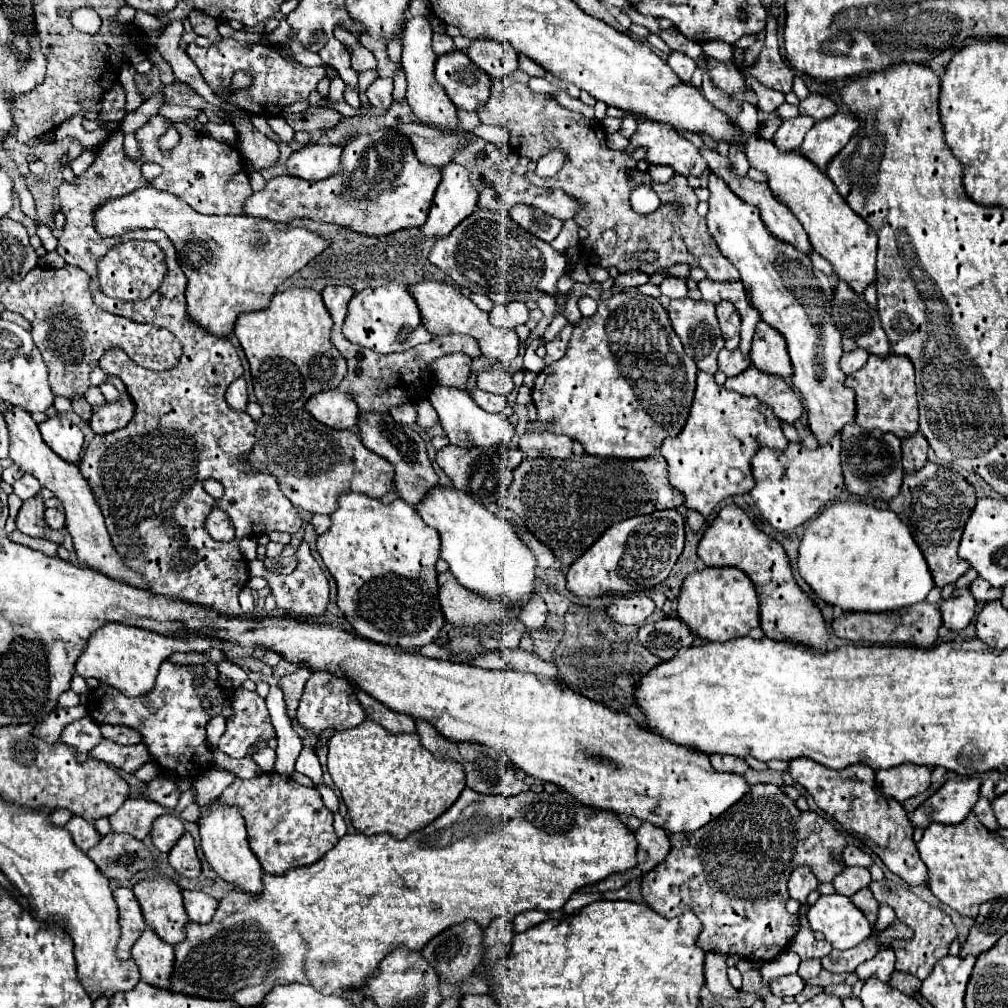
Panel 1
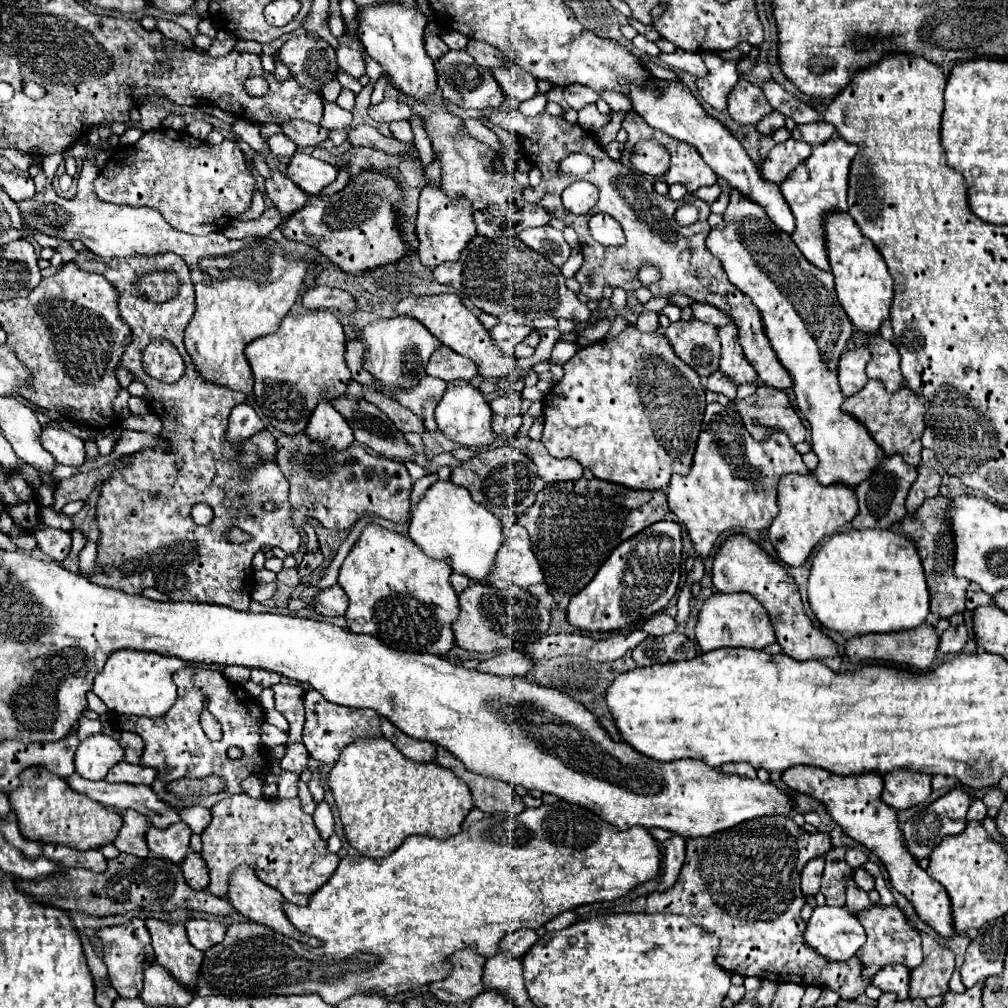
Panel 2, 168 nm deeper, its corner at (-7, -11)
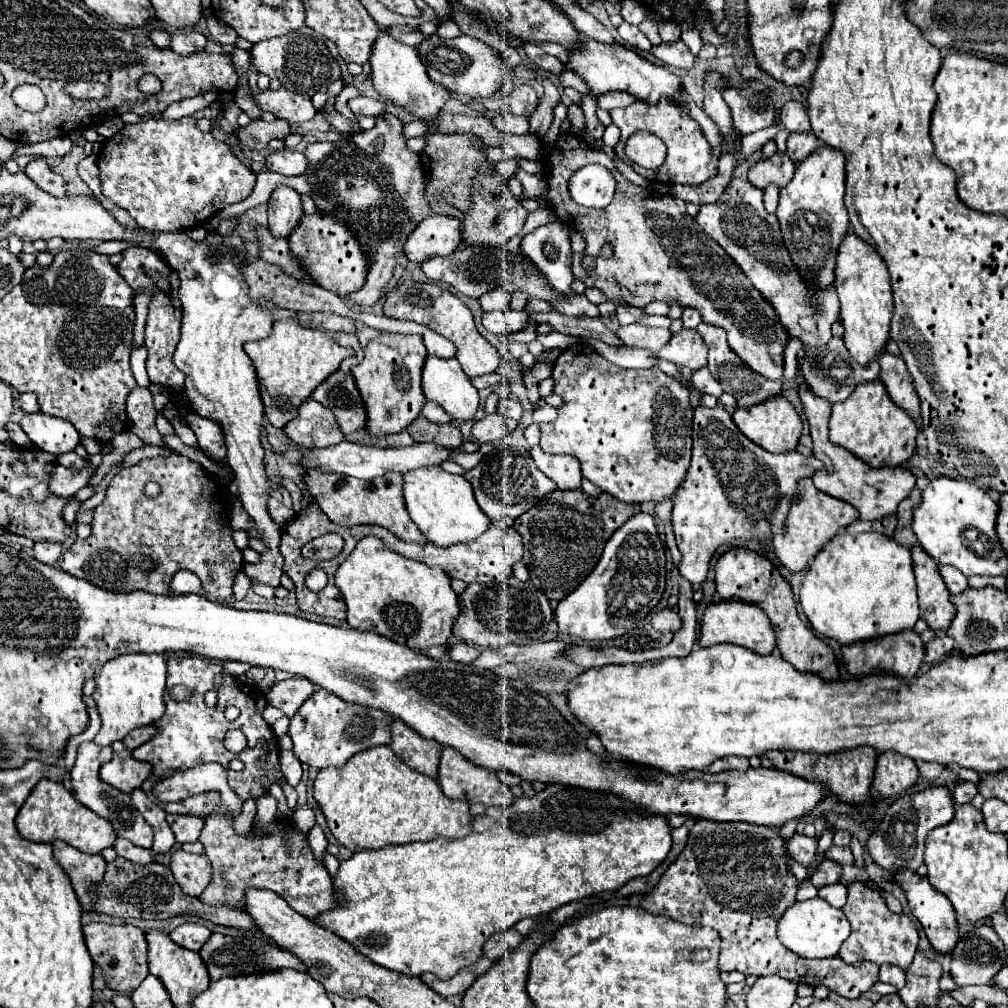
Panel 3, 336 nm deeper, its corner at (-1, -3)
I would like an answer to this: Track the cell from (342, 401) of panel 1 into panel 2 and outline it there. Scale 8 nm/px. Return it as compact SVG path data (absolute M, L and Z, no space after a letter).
M328 401L318 403L318 407L314 409L306 427L306 435L312 437L312 441L320 443L324 449L334 451L348 449L354 441L352 429L348 427L346 419L336 409L332 409Z

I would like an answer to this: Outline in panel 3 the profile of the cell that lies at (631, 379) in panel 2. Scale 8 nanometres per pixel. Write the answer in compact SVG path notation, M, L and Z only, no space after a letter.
M576 343L560 353L552 377L556 381L554 393L564 399L564 405L558 407L556 421L540 425L540 447L546 453L574 455L580 461L586 479L624 503L664 501L676 491L690 467L692 455L694 407L690 405L690 391L682 381L666 375L658 367L620 369L584 343Z

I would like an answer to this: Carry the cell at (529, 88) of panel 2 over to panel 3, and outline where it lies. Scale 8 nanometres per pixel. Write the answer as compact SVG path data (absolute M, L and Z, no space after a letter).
M514 85L512 93L508 95L508 105L514 115L530 115L538 105L538 95L532 85Z

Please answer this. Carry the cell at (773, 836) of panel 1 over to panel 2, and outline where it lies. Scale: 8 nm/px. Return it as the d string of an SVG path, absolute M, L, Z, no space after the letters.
M784 815L760 817L708 837L686 839L686 861L678 881L664 893L650 893L646 897L646 913L686 915L692 923L714 931L720 937L720 967L730 973L780 983L796 981L804 987L826 987L836 991L842 999L856 999L872 982L872 979L862 977L862 963L856 957L842 963L832 963L802 943L802 927L806 923L800 917L804 907L804 895L800 893L800 873L810 859L824 855L828 847L832 847L828 835L810 835Z

